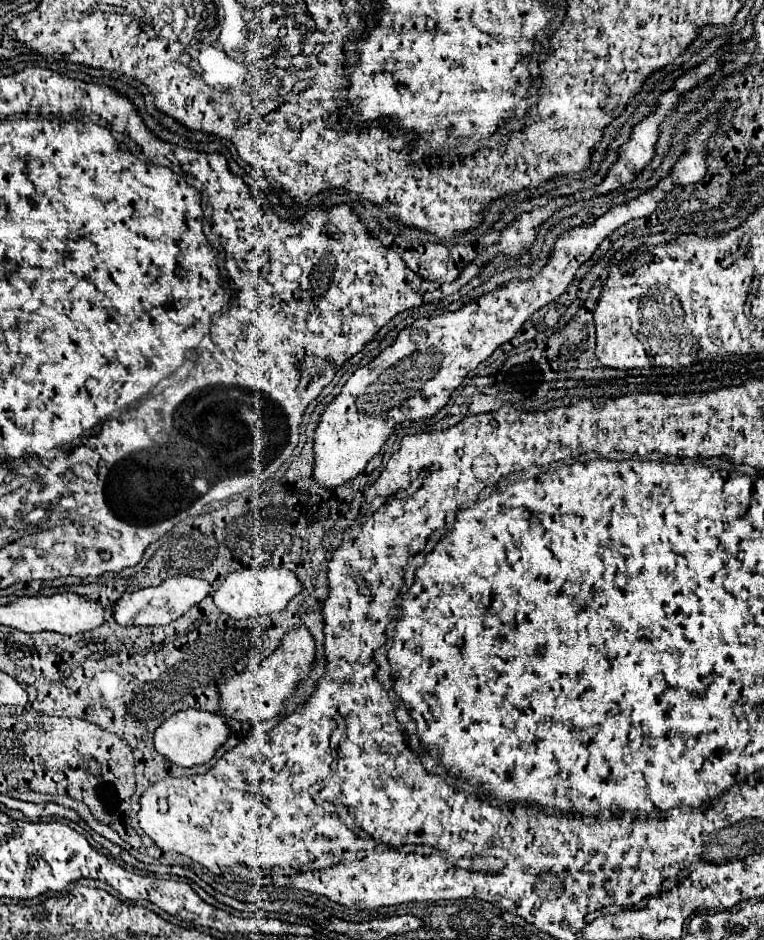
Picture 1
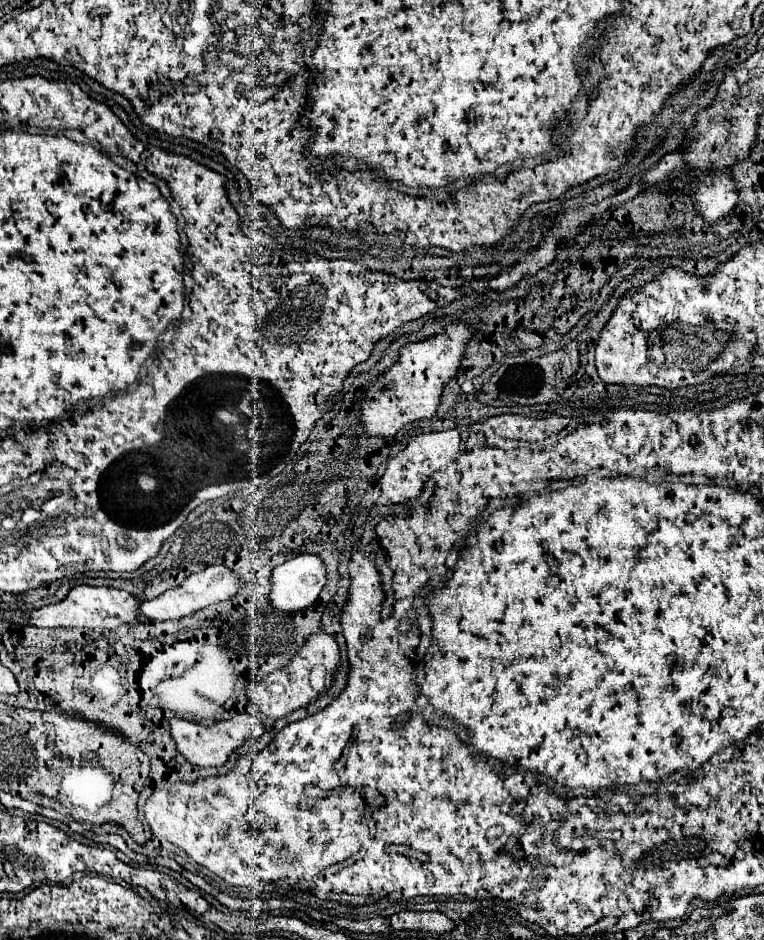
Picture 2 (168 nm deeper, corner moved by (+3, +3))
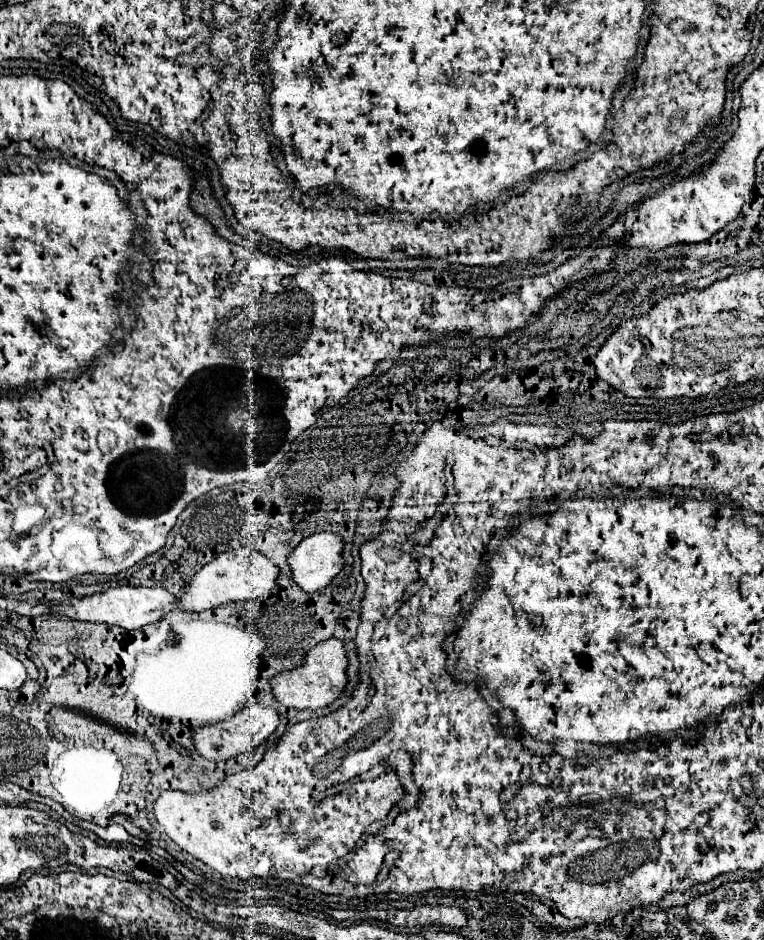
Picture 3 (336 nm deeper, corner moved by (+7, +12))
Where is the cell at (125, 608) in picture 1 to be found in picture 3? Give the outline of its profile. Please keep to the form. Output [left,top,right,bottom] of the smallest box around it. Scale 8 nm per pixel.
[176,547,278,611]

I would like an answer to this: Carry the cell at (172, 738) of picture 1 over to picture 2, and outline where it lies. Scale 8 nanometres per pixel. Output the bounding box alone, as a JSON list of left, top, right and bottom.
[170,712,266,766]

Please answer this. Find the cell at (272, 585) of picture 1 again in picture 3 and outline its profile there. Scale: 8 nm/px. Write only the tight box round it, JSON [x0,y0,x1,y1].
[288,533,344,593]

